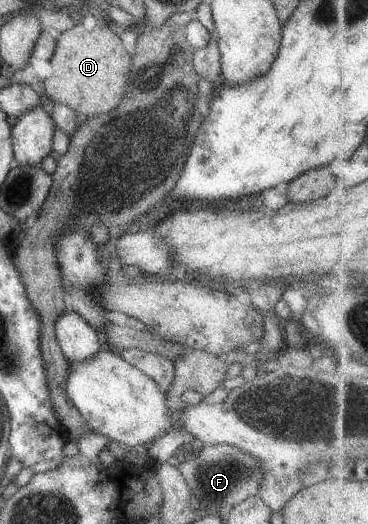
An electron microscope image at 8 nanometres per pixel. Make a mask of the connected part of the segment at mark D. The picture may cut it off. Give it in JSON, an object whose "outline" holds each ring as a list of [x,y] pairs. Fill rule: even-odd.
{"outline":[[[81,23],[62,31],[55,42],[55,49],[51,59],[48,59],[52,67],[50,79],[43,82],[42,90],[53,102],[57,102],[72,109],[76,115],[84,115],[87,118],[95,117],[111,111],[119,105],[121,97],[127,91],[129,72],[131,71],[132,57],[125,51],[119,37],[111,31],[109,25],[98,23],[91,31],[83,28]]]}

